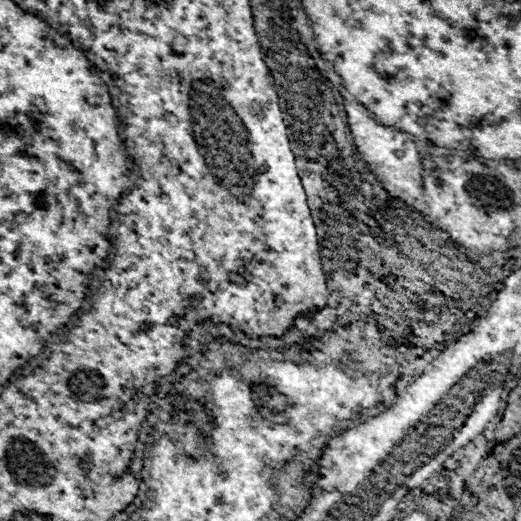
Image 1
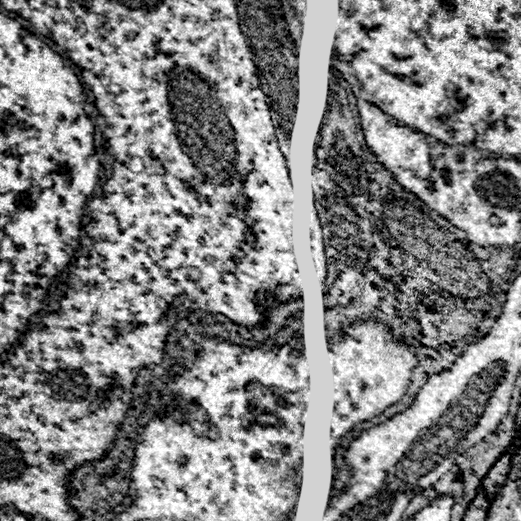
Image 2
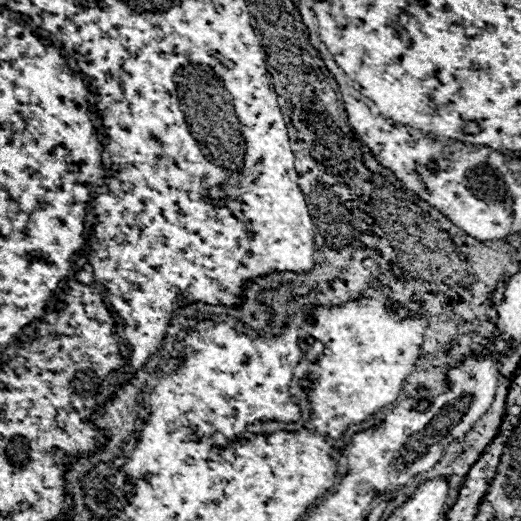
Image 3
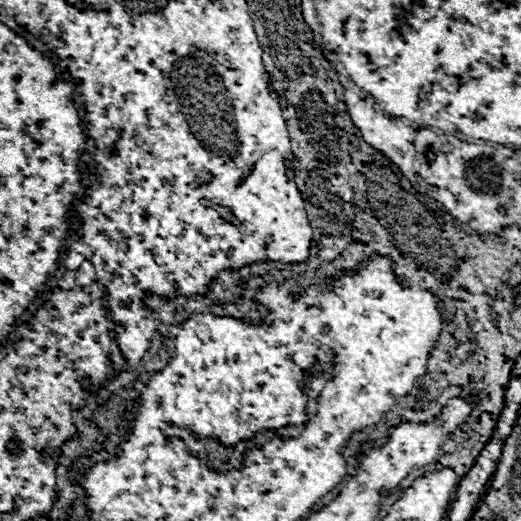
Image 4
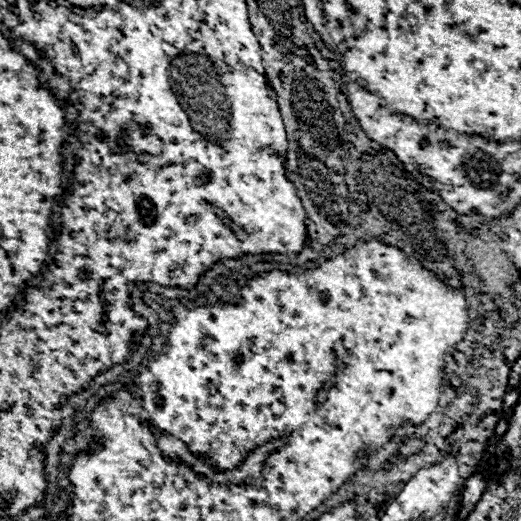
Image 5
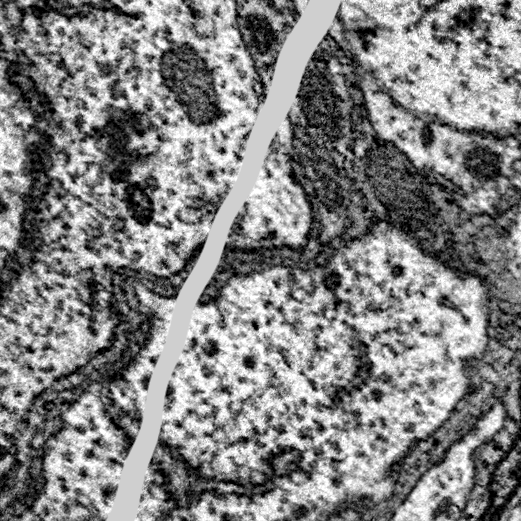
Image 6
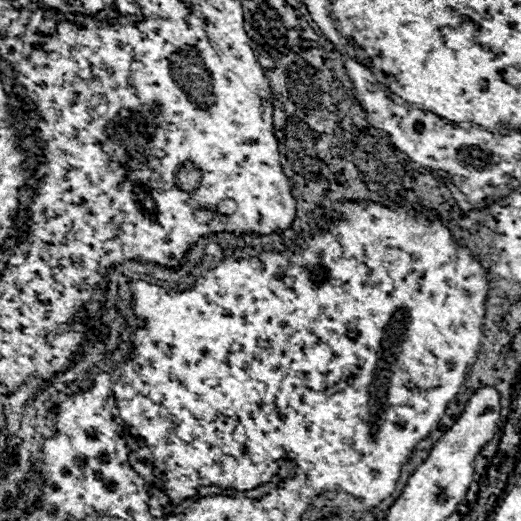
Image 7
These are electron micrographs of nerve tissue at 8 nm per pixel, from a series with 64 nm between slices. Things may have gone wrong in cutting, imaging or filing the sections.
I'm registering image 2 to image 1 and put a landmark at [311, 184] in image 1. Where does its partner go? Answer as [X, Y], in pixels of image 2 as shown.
[319, 184]

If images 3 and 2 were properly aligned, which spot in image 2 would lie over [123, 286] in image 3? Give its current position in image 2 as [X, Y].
[107, 285]

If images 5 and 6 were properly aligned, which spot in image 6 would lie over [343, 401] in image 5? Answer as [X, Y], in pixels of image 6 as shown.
[353, 405]

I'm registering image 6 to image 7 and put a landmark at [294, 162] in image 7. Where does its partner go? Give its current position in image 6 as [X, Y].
[305, 167]

